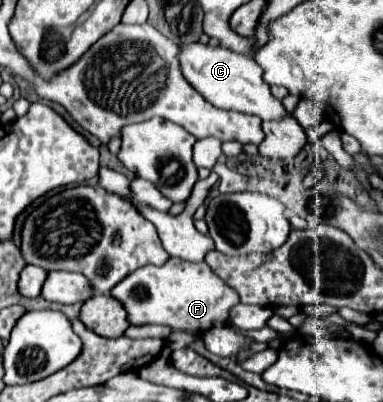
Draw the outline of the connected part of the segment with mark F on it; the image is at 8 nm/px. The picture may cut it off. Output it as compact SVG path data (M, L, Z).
M169 258L163 266L143 266L131 272L111 290L111 296L127 310L129 324L161 324L173 332L205 332L213 326L225 326L231 308L239 304L239 294L217 278L207 262L195 264L181 258Z

